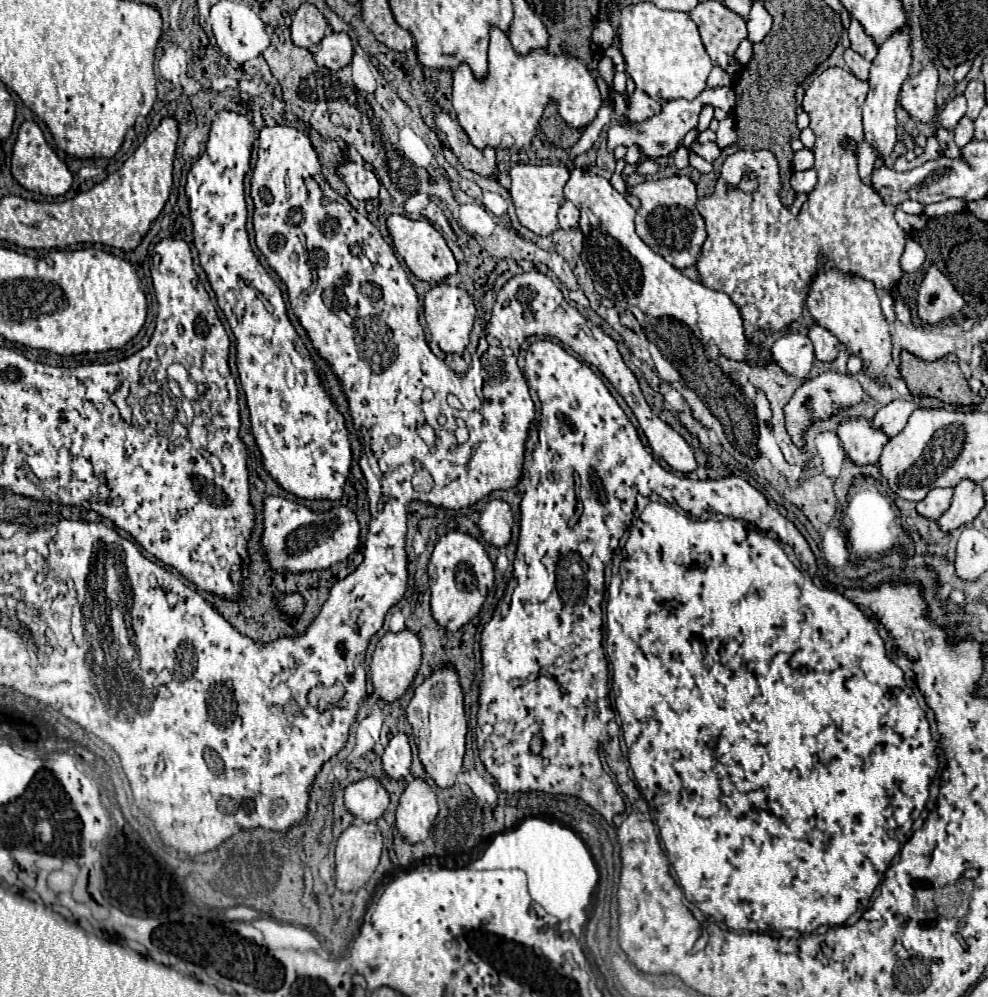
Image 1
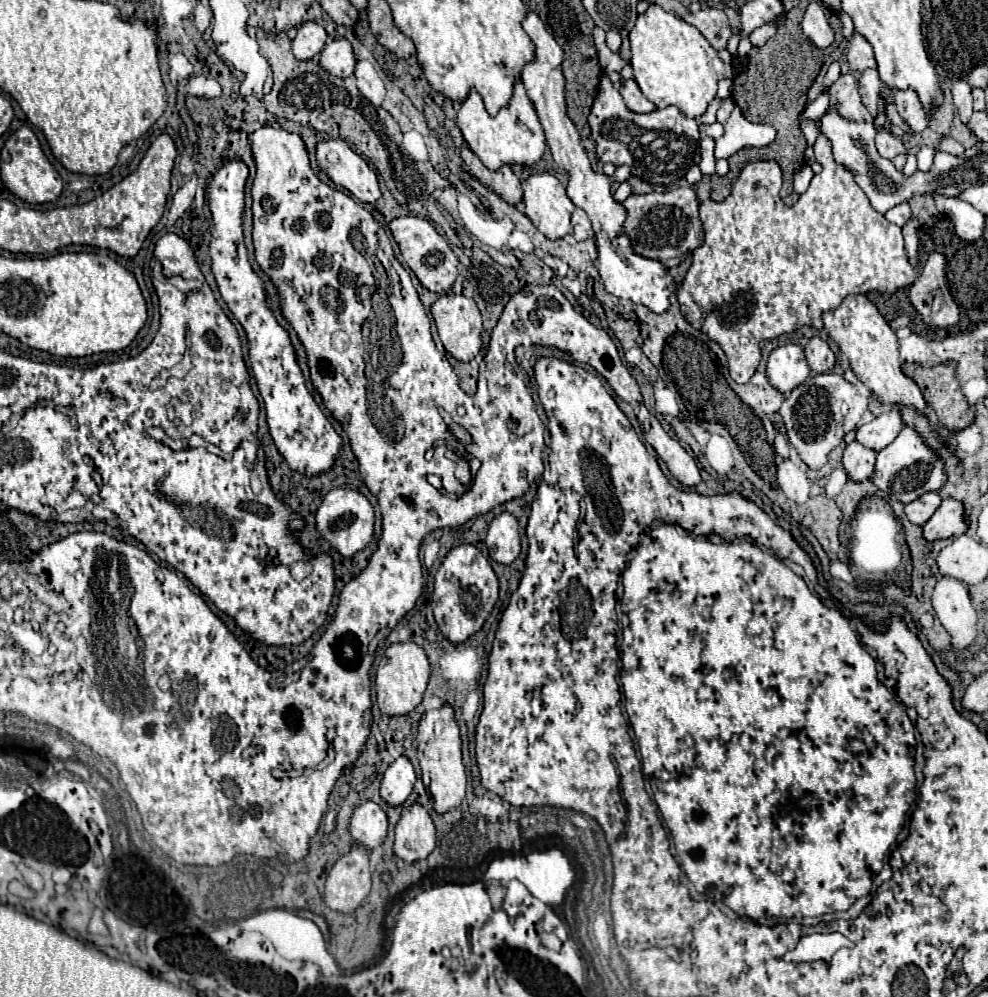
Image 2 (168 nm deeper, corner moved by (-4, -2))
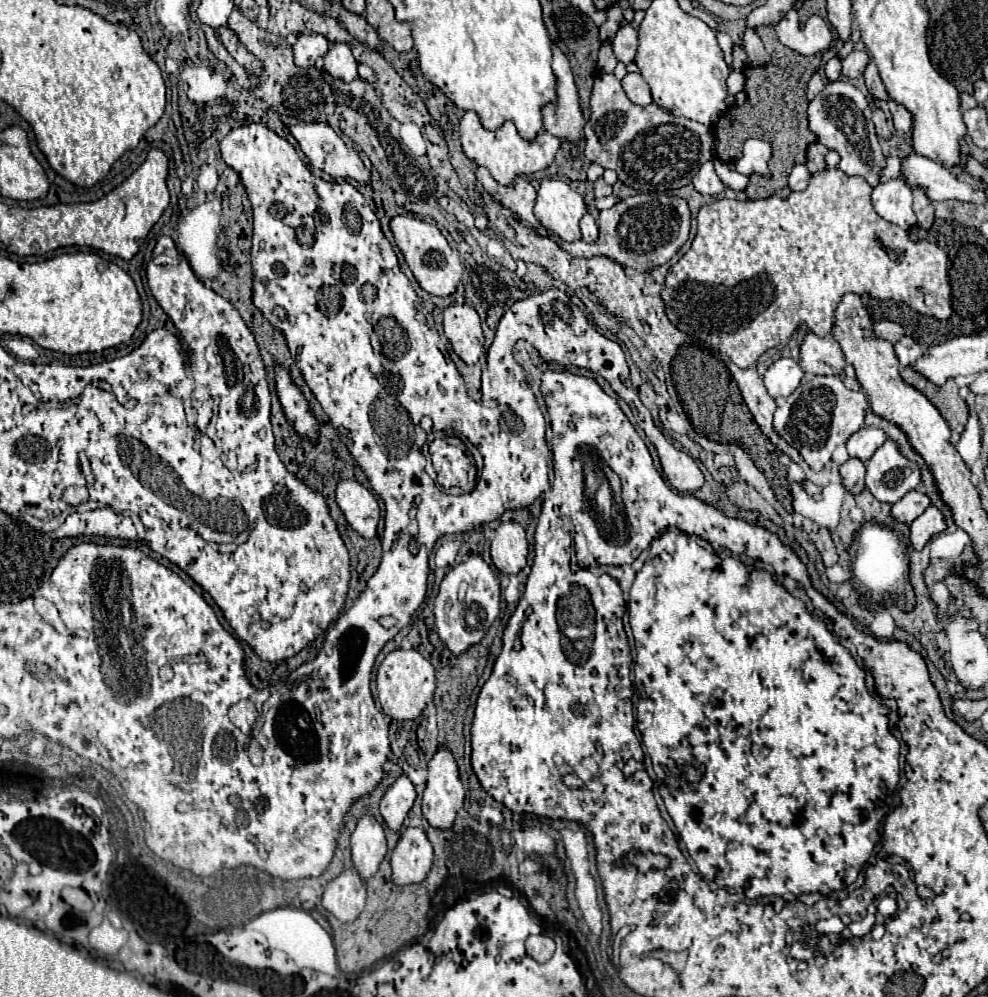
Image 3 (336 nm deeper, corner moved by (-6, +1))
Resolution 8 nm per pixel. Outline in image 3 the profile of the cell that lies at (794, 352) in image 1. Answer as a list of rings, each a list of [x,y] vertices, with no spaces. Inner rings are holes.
[[[778,359],[776,363],[772,363],[764,375],[764,385],[768,389],[768,395],[778,399],[786,399],[790,393],[794,393],[794,389],[800,385],[804,371],[800,369],[798,361],[794,359]]]

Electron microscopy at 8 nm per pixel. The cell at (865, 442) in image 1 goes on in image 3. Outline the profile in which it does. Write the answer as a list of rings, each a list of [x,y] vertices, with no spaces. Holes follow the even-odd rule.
[[[848,459],[846,463],[840,465],[840,477],[848,493],[858,495],[864,491],[864,475],[866,475],[866,465],[858,459]]]

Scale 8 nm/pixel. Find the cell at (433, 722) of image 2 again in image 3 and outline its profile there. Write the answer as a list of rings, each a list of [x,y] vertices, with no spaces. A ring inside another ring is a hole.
[[[438,749],[428,763],[428,785],[422,797],[422,815],[434,829],[450,829],[464,803],[458,765],[448,749]]]

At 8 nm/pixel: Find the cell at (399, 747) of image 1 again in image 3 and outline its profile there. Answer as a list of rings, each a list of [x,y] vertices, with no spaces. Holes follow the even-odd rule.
[[[406,775],[398,777],[396,783],[386,791],[386,795],[380,801],[380,813],[392,831],[396,833],[400,831],[414,799],[416,799],[416,791]]]

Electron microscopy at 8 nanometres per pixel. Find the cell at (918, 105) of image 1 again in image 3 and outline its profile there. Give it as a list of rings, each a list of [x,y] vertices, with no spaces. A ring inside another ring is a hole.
[[[888,101],[888,107],[890,107],[890,113],[892,113],[892,121],[894,121],[896,131],[908,133],[908,131],[910,131],[910,125],[912,125],[912,121],[910,121],[910,111],[902,109],[902,105],[898,105],[898,103],[894,103],[894,101]]]

